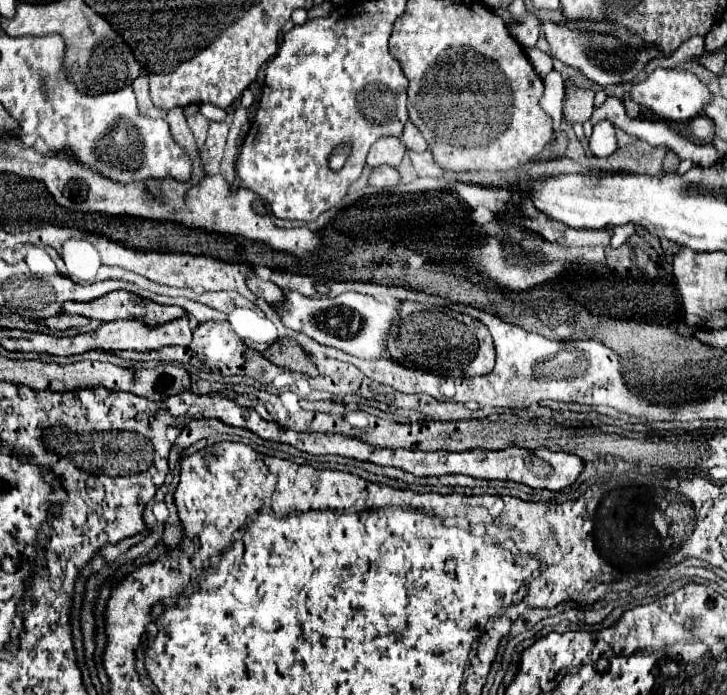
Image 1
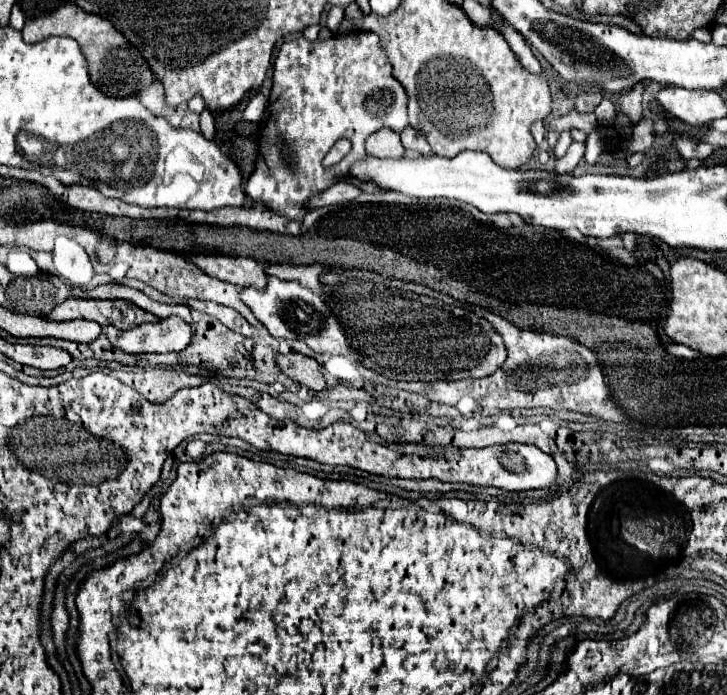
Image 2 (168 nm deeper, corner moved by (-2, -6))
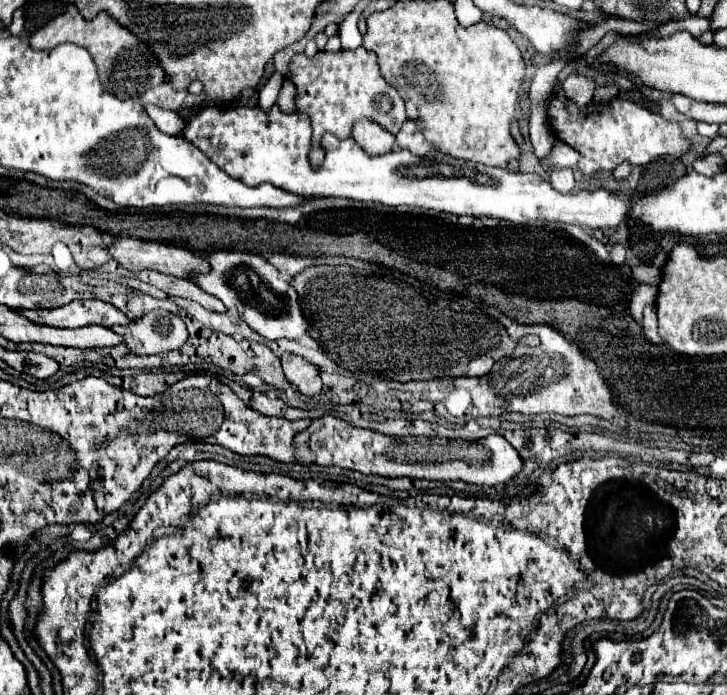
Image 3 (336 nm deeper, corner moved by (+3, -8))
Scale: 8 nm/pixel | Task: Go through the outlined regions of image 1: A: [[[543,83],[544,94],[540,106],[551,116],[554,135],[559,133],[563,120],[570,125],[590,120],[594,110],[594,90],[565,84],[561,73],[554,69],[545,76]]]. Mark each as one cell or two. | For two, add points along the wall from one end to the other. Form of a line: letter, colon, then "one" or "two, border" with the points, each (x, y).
A: two, border (565, 84), (562, 108), (563, 119)

